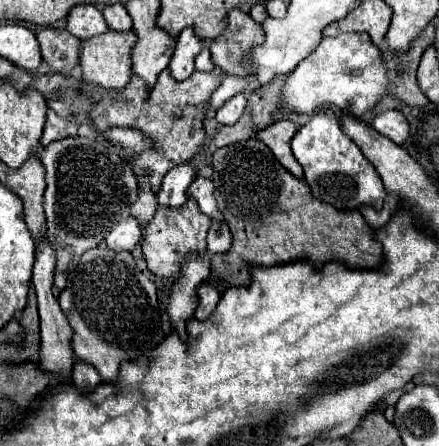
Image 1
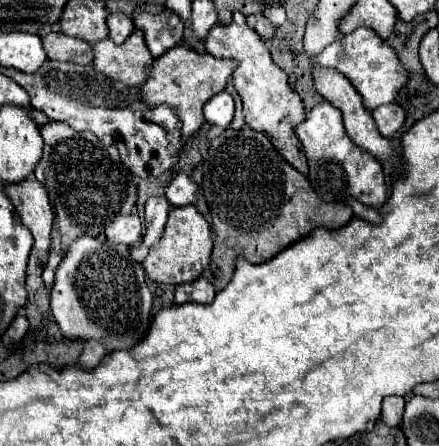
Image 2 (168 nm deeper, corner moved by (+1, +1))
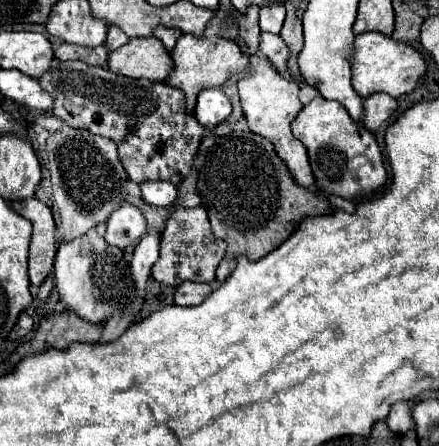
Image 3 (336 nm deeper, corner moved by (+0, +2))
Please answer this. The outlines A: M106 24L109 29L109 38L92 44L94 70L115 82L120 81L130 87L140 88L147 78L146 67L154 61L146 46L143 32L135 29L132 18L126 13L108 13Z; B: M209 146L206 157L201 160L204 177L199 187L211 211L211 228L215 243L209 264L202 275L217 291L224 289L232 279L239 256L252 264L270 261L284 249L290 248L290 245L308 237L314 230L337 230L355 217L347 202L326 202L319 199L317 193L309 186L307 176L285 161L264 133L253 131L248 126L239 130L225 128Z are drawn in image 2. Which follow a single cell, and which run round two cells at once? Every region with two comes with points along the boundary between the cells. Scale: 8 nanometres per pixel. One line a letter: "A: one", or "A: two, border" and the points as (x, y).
A: two, border (135, 29), (120, 43), (116, 43), (111, 38), (108, 38)
B: one

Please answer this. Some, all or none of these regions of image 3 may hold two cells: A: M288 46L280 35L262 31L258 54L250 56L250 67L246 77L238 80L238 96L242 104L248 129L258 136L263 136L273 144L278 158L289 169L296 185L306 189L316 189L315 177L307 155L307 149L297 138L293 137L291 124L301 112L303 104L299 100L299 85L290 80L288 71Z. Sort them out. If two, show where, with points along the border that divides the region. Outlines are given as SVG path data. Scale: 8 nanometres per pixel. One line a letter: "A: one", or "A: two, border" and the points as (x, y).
A: two, border (258, 54), (263, 56), (283, 76), (289, 78)

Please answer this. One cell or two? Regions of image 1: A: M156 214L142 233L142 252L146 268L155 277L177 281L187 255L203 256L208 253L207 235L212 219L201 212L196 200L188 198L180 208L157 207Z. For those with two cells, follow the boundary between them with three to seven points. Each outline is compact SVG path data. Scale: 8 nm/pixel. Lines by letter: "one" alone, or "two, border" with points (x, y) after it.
A: one

